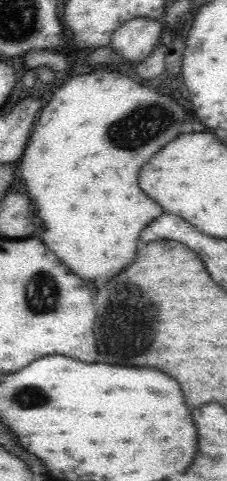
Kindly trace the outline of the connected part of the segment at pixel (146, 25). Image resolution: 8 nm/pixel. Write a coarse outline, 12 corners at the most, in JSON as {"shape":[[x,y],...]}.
{"shape":[[134,17],[114,32],[111,47],[129,63],[156,51],[164,23]]}

